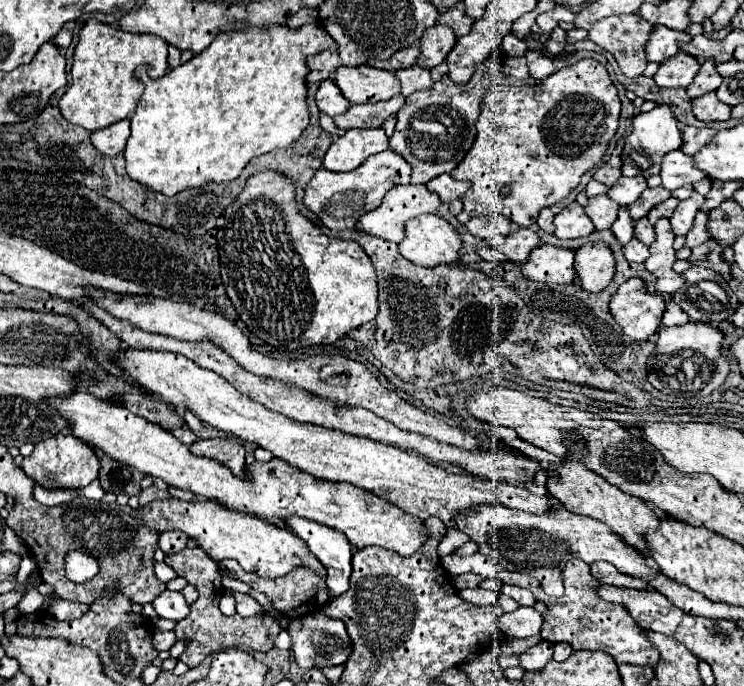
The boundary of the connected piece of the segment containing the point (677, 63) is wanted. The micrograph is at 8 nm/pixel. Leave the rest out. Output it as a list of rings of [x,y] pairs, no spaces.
[[[679,51],[675,57],[669,57],[659,65],[653,79],[659,87],[689,87],[695,71],[699,71],[697,59]]]

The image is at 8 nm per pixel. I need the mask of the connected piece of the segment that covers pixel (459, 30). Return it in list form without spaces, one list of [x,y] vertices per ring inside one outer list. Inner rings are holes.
[[[455,5],[449,11],[445,11],[443,15],[439,15],[439,23],[449,25],[457,37],[463,37],[463,35],[467,35],[467,31],[471,31],[471,25],[475,21],[463,13],[461,5]]]

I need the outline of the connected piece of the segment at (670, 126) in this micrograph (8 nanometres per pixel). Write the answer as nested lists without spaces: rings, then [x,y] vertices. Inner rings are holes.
[[[659,105],[659,107],[655,107],[655,109],[649,111],[649,113],[637,113],[637,115],[633,117],[631,133],[627,135],[627,139],[625,139],[625,149],[623,149],[623,153],[621,153],[621,161],[623,161],[621,173],[623,173],[625,177],[635,177],[635,175],[645,175],[645,177],[649,177],[649,175],[657,175],[657,173],[659,173],[661,157],[667,155],[669,151],[679,149],[681,143],[683,143],[683,141],[681,141],[681,131],[679,131],[679,127],[677,127],[677,119],[671,115],[671,107]],[[633,151],[637,151],[637,153],[641,153],[643,157],[649,159],[649,163],[651,163],[649,169],[641,171],[641,169],[635,165],[635,161],[629,157],[629,153],[633,153]]]

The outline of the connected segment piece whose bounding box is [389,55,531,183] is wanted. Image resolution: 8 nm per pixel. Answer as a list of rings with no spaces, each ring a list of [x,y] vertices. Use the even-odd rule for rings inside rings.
[[[499,55],[499,63],[495,57],[487,57],[481,63],[481,75],[475,73],[467,85],[451,83],[451,79],[443,77],[431,89],[415,91],[415,95],[409,95],[403,109],[397,113],[397,127],[389,139],[389,147],[407,163],[411,163],[411,183],[427,183],[435,175],[451,173],[455,165],[461,163],[463,155],[467,155],[471,143],[475,141],[475,121],[479,117],[481,99],[493,85],[529,83],[531,75],[527,71],[525,57]]]

